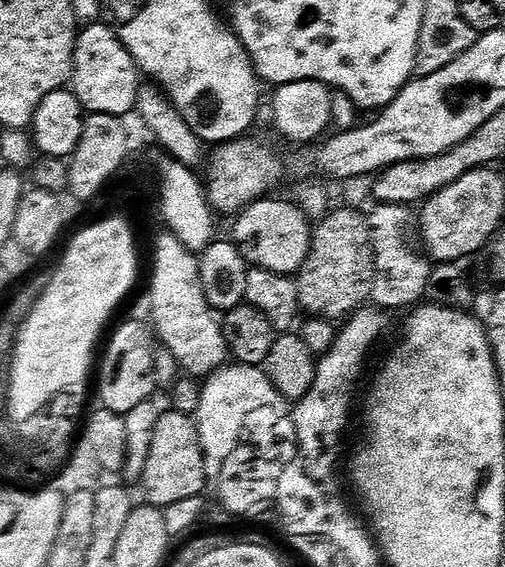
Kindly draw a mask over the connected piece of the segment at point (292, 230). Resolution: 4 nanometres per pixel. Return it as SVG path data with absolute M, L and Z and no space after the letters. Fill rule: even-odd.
M265 196L256 202L251 202L250 205L245 206L235 215L234 221L236 223L232 226L230 241L236 245L238 252L248 261L249 267L266 272L278 272L279 274L295 276L302 268L303 261L306 260L306 256L310 252L314 226L309 215L305 214L295 201L283 202L280 198L272 197Z

